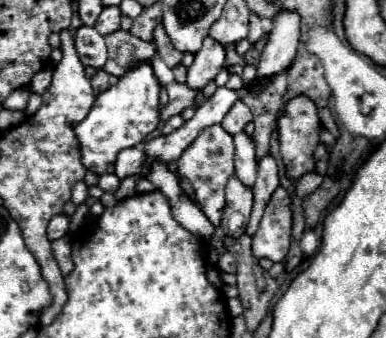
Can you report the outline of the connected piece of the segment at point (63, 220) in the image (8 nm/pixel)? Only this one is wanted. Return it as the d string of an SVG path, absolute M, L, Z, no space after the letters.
M65 213L55 215L55 217L49 221L49 227L47 227L49 241L55 241L55 239L63 237L63 235L67 233L67 227L69 227L69 217L67 217Z

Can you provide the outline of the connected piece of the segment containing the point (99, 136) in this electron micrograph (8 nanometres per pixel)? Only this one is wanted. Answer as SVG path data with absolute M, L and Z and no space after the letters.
M141 63L139 67L127 71L117 85L109 87L109 91L99 93L89 115L73 127L81 143L83 165L95 175L113 173L117 153L121 149L137 145L157 127L157 123L159 123L159 83L153 75L151 65Z

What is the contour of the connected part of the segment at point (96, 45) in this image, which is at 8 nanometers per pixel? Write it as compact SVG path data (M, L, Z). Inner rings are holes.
M79 27L75 33L75 47L79 59L85 67L101 69L107 61L107 47L103 35L99 35L93 27Z

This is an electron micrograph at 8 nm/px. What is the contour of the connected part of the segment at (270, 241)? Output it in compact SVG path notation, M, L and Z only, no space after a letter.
M277 187L267 203L261 225L253 235L253 255L257 259L267 258L273 263L282 262L291 245L291 225L291 195L285 187Z

